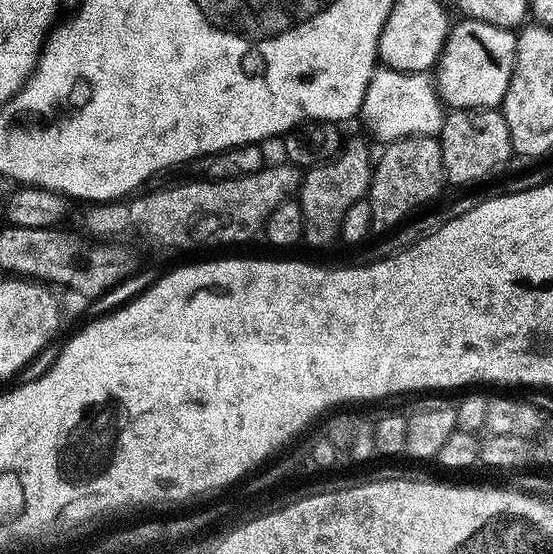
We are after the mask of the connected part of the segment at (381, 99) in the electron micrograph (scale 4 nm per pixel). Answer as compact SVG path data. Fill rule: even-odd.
M378 69L373 72L372 82L364 94L359 118L372 123L368 127L369 133L381 139L381 144L387 145L411 135L439 136L440 130L444 128L445 114L445 104L436 94L433 80L427 74Z

